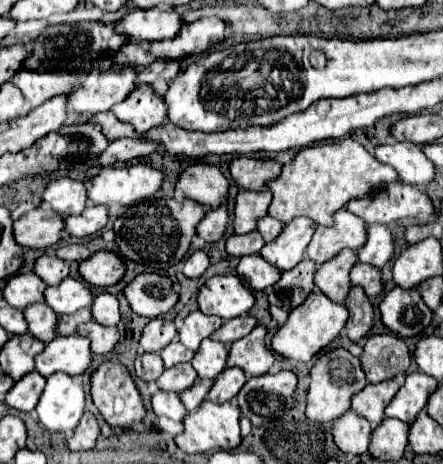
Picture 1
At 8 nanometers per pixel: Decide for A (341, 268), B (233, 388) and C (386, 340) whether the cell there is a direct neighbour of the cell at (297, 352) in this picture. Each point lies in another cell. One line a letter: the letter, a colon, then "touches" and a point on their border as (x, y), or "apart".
A: touches (327, 296)
B: apart
C: apart

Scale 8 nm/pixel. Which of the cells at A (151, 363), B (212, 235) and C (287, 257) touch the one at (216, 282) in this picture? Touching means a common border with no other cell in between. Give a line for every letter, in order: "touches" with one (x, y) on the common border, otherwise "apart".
A: apart
B: apart
C: apart

